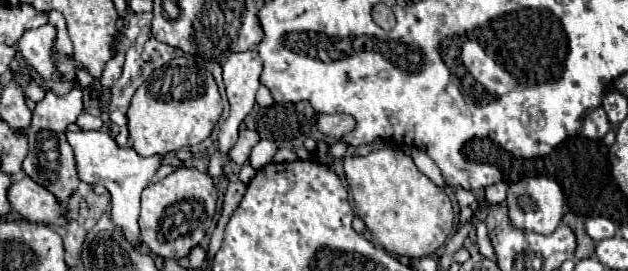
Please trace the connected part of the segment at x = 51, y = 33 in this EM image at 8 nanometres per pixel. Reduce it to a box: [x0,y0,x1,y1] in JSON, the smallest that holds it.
[17,24,59,78]

